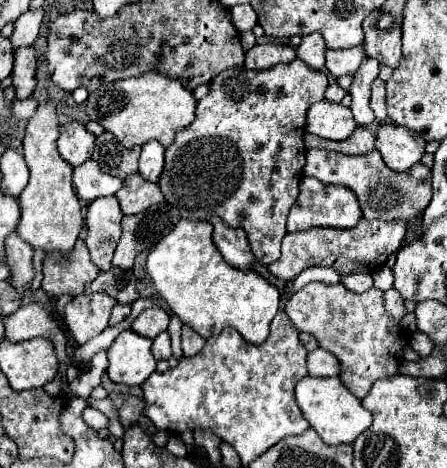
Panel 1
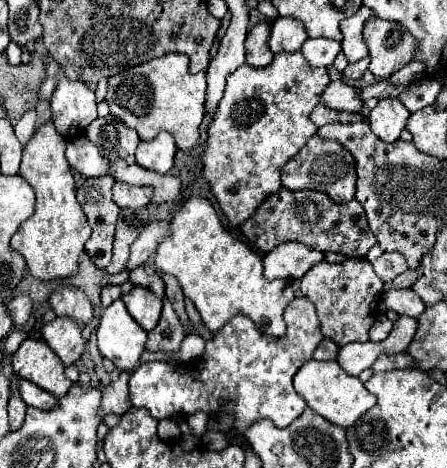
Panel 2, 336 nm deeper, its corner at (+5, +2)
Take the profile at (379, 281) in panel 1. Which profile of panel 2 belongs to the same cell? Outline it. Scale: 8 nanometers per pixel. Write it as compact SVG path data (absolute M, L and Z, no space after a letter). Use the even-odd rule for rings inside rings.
M383 253L379 259L375 259L373 263L373 269L375 273L387 283L387 281L393 281L397 275L401 275L403 271L407 271L407 261L403 259L403 255L399 253Z

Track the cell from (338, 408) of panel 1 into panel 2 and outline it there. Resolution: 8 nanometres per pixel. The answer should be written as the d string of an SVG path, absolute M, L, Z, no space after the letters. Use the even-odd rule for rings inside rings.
M307 361L293 377L293 385L295 391L305 399L309 409L313 409L317 415L343 429L351 427L361 415L365 415L377 403L375 395L371 395L357 377L347 375L337 361Z

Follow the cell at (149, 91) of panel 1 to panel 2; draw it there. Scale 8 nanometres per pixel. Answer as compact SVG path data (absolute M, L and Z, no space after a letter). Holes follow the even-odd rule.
M163 55L143 65L125 69L109 77L105 101L113 117L139 133L141 141L153 139L159 131L173 135L177 149L191 151L199 143L199 125L205 113L205 71L189 73L187 55Z

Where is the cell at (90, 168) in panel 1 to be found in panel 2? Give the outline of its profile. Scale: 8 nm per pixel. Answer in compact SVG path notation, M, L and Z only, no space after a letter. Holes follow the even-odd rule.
M77 137L67 143L67 161L71 169L83 177L101 177L109 175L109 163L99 153L99 149L85 137Z

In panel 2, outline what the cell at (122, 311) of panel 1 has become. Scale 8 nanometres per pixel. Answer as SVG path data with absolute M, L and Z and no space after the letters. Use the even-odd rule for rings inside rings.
M125 281L123 285L107 285L107 287L103 287L103 291L101 291L101 303L103 303L103 307L109 307L113 301L121 299L131 289L133 289L133 285L129 281Z

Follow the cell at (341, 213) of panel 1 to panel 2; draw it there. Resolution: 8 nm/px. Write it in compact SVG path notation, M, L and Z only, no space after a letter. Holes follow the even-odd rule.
M313 135L307 145L295 155L281 171L281 183L289 191L321 191L329 195L335 203L349 203L355 197L355 161L351 159L349 151L343 151L339 143L331 143L327 139L319 139L319 135Z

